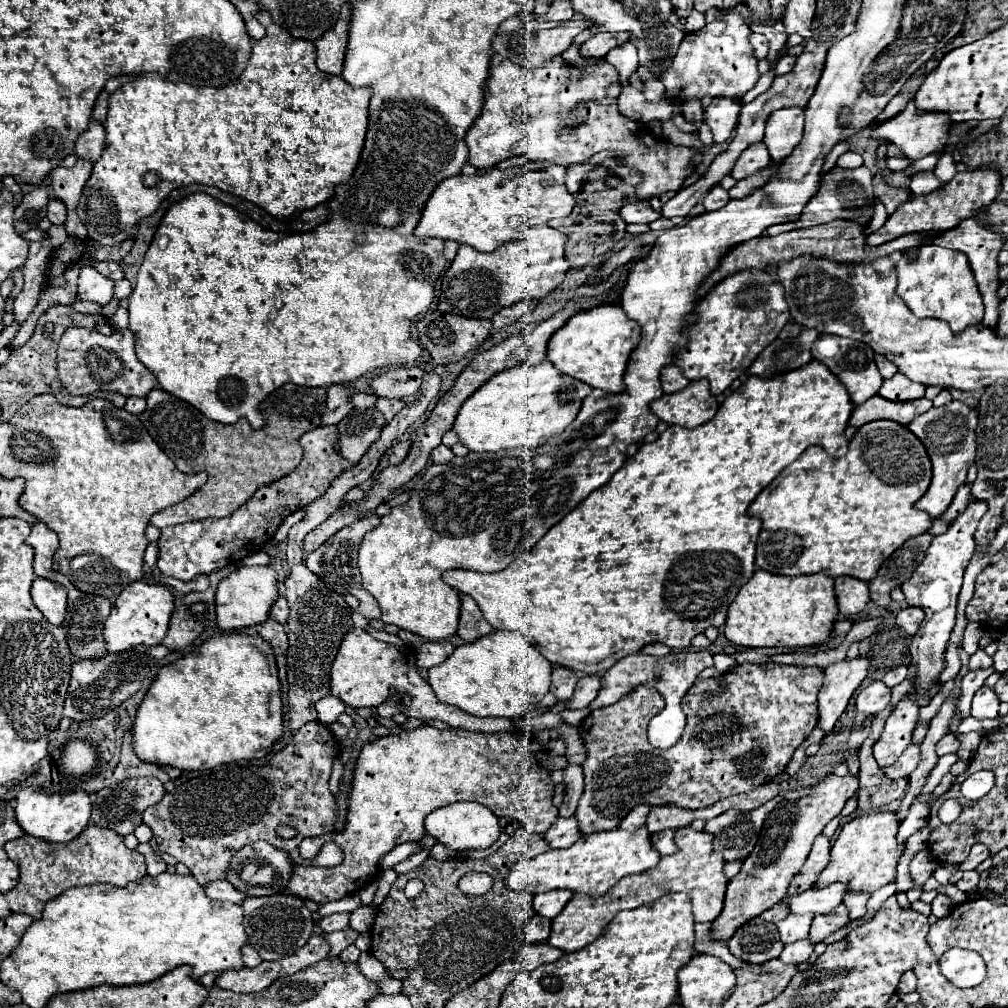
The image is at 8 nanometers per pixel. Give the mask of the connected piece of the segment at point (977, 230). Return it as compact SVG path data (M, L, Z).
M968 218L968 220L962 220L956 228L944 232L944 236L936 238L936 244L942 246L942 248L964 252L968 256L968 262L970 262L972 272L976 276L980 294L984 298L984 320L982 320L982 324L994 328L998 324L998 302L1000 302L998 296L996 296L996 288L998 288L998 254L1000 254L1000 248L1004 244L1002 238L994 232L984 230L980 226L980 222L976 222L974 218Z

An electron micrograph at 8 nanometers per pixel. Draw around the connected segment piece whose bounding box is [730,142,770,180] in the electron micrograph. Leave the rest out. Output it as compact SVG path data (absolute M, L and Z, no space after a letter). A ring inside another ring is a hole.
M756 142L756 144L750 144L750 148L746 148L740 156L738 156L738 162L734 164L732 168L732 176L736 180L742 180L754 172L758 172L760 168L766 168L770 164L770 154L766 150L766 146L762 142Z

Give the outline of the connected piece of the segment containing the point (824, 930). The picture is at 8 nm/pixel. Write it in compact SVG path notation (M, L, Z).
M840 904L836 910L832 910L830 914L818 914L812 920L812 928L810 928L810 940L812 944L822 942L824 938L828 938L830 934L834 934L836 930L840 930L842 926L846 926L850 922L848 918L848 910L844 904Z

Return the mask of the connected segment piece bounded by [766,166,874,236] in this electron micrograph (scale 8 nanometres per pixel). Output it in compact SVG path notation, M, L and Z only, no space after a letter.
M834 166L830 172L826 172L822 176L818 192L804 206L798 220L778 224L778 226L770 226L766 232L770 236L778 236L778 234L794 230L794 228L808 228L808 226L816 226L816 224L826 224L826 222L832 222L832 220L838 220L838 218L856 220L858 224L868 224L872 220L872 204L870 204L870 200L874 198L870 178L872 178L872 174L870 174L870 170L866 166L860 166L860 168L854 168L854 170Z

